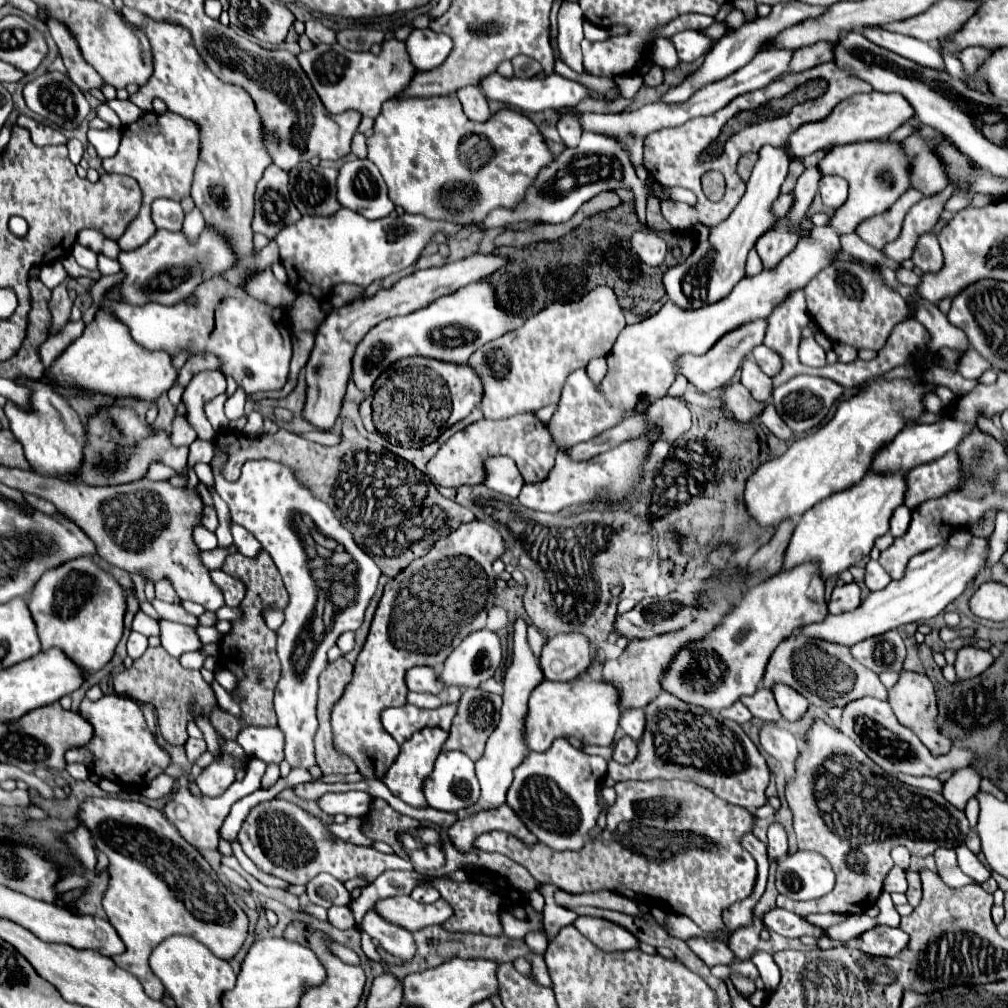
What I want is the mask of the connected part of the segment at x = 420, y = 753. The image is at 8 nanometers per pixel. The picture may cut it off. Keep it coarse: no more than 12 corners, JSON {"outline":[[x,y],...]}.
{"outline":[[418,730],[382,778],[410,806],[426,806],[430,776],[448,732]]}

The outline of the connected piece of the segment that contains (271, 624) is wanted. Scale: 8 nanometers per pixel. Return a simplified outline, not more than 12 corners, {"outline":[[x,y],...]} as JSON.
{"outline":[[266,608],[262,618],[270,630],[277,631],[284,622],[280,608]]}

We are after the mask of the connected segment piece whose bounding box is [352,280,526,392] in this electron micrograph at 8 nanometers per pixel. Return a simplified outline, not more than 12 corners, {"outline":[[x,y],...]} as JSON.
{"outline":[[488,280],[374,326],[352,380],[406,356],[468,362],[520,328]]}

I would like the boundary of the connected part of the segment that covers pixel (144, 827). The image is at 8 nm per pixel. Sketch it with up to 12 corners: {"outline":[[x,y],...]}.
{"outline":[[88,798],[108,922],[150,998],[174,934],[230,962],[248,916],[160,810]]}

